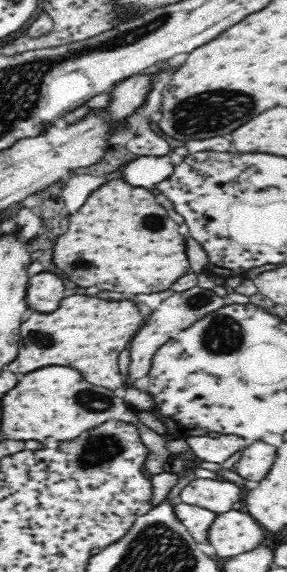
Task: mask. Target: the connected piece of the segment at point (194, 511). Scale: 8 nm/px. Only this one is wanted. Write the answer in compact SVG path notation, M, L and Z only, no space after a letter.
M183 502L172 505L172 508L179 522L187 528L187 532L190 533L199 545L208 549L208 531L215 519L216 513Z

